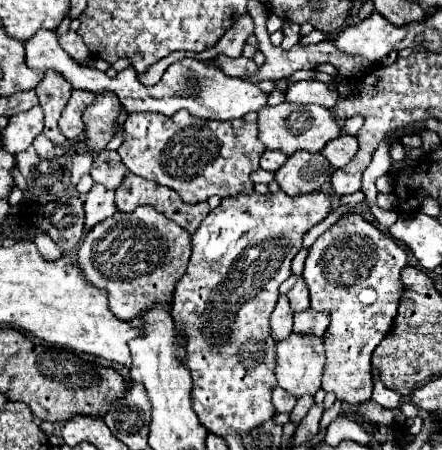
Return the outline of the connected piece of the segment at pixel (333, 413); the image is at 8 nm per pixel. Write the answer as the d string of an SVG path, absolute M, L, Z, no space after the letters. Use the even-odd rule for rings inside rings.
M337 400L329 410L325 410L325 412L323 412L323 418L321 418L321 430L323 430L323 432L325 432L325 430L327 430L327 426L329 426L329 424L331 424L339 414L341 414L341 404L343 404L343 402L341 402L341 400Z

